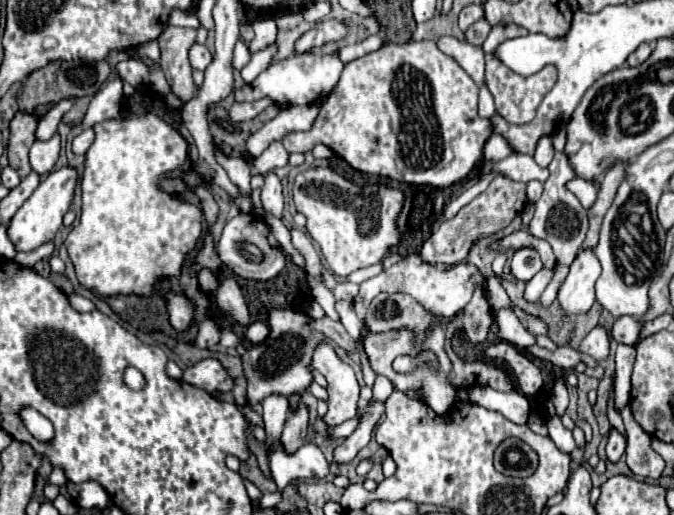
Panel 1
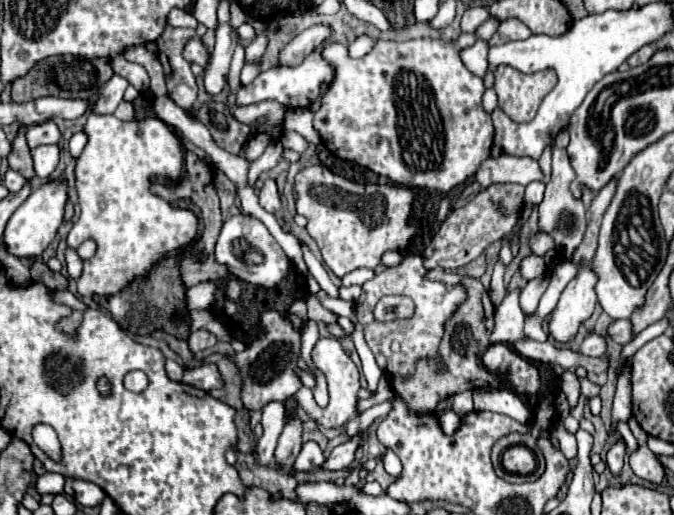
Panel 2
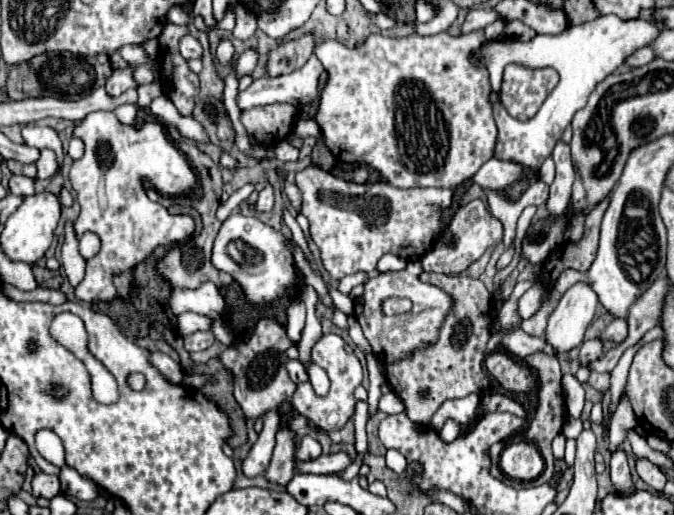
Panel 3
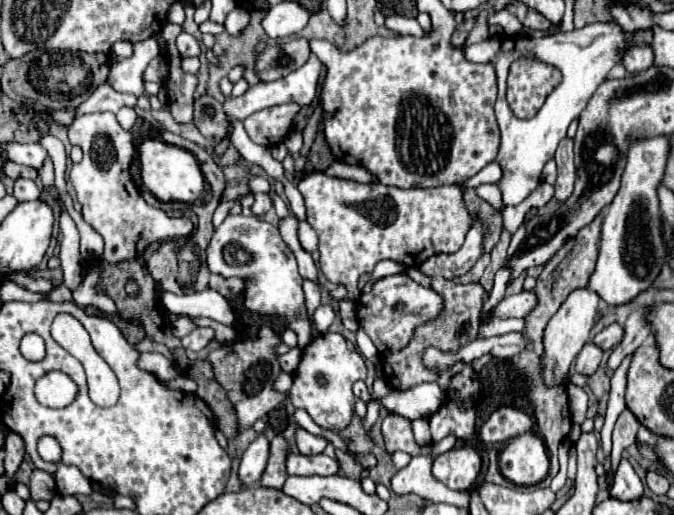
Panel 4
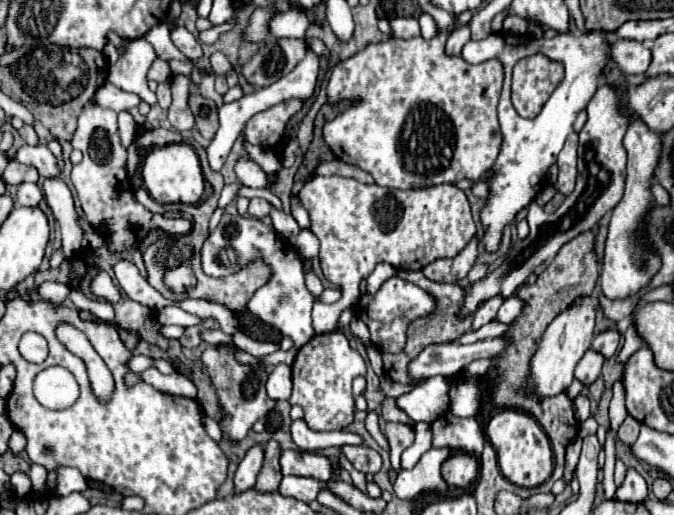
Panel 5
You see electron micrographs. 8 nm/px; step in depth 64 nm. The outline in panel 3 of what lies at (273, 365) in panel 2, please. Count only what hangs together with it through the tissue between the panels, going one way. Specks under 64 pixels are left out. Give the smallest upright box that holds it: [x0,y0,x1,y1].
[220,318,296,418]

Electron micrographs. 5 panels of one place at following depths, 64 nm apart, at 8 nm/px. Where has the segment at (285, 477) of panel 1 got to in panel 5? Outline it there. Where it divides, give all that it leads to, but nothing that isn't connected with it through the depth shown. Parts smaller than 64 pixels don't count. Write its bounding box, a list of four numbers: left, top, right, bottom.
[290,420,362,452]

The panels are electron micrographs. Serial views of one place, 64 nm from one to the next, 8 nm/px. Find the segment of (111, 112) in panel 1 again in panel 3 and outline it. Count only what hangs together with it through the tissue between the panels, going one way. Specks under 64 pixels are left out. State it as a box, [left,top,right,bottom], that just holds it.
[106,66,136,96]

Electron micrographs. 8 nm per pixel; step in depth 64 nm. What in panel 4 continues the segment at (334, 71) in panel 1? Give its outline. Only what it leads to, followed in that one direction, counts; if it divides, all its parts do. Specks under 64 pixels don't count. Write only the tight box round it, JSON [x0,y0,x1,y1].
[224,54,322,120]

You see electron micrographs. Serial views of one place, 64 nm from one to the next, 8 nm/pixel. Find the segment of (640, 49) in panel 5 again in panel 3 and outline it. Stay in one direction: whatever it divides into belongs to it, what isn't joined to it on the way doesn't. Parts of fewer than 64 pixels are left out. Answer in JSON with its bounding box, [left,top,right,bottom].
[626,46,654,68]

